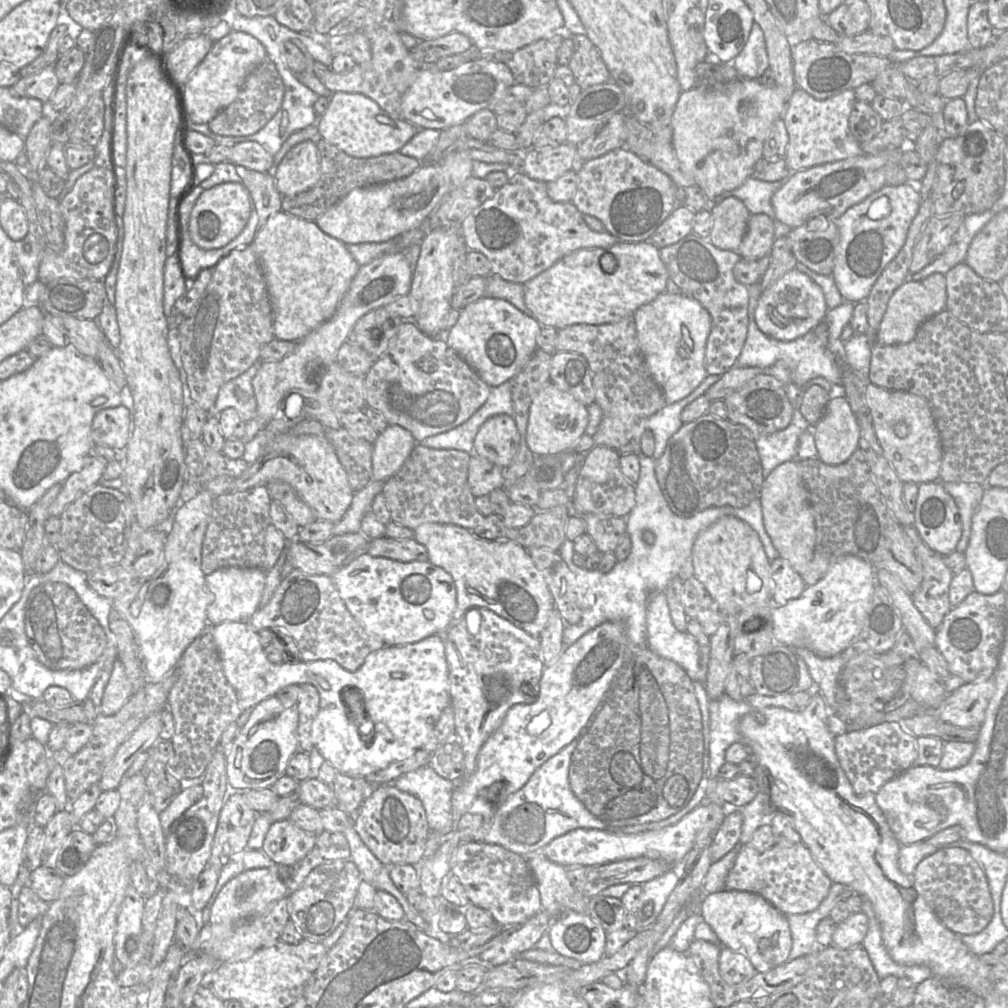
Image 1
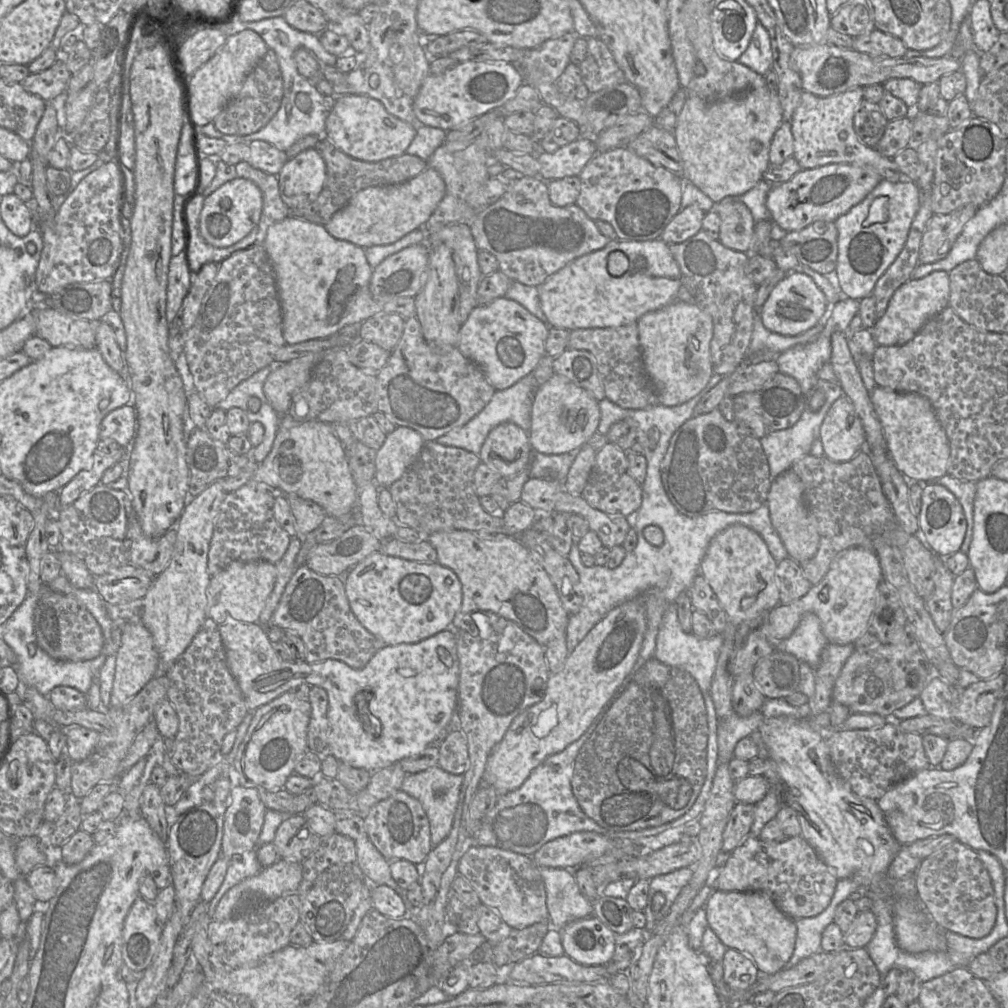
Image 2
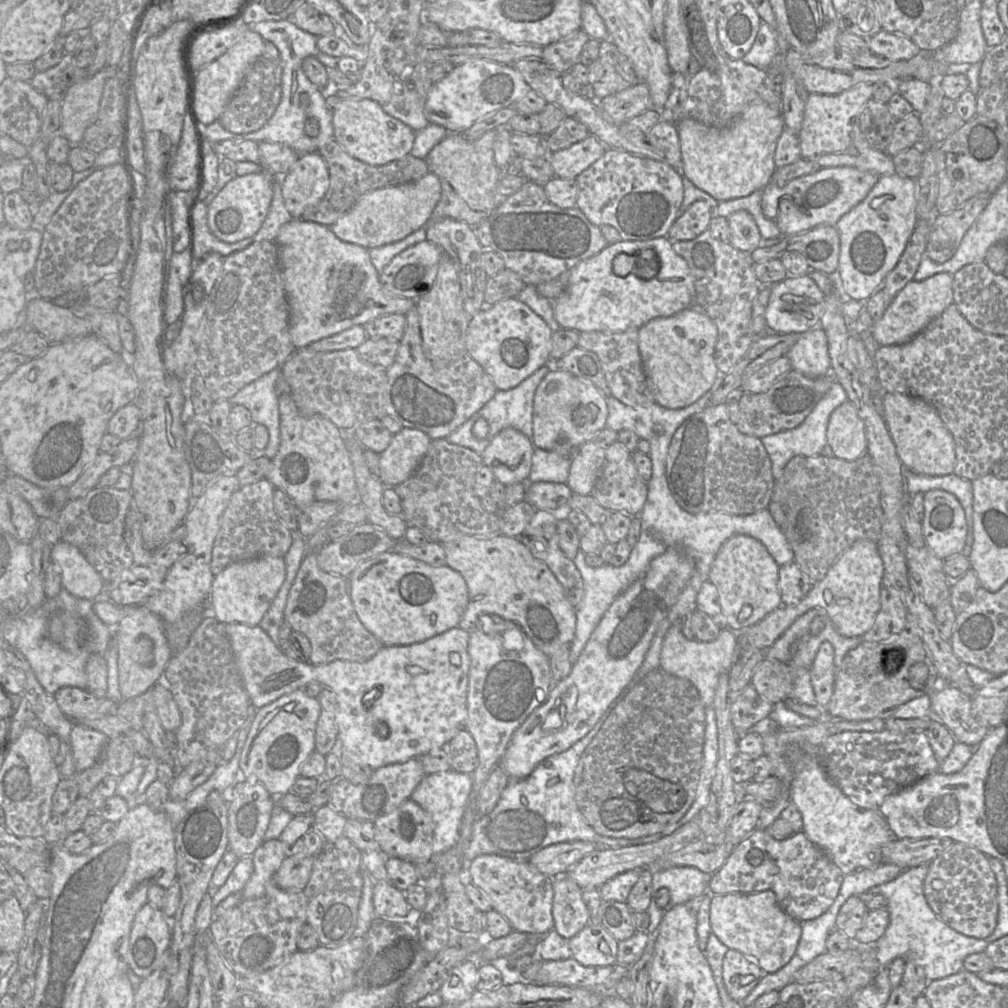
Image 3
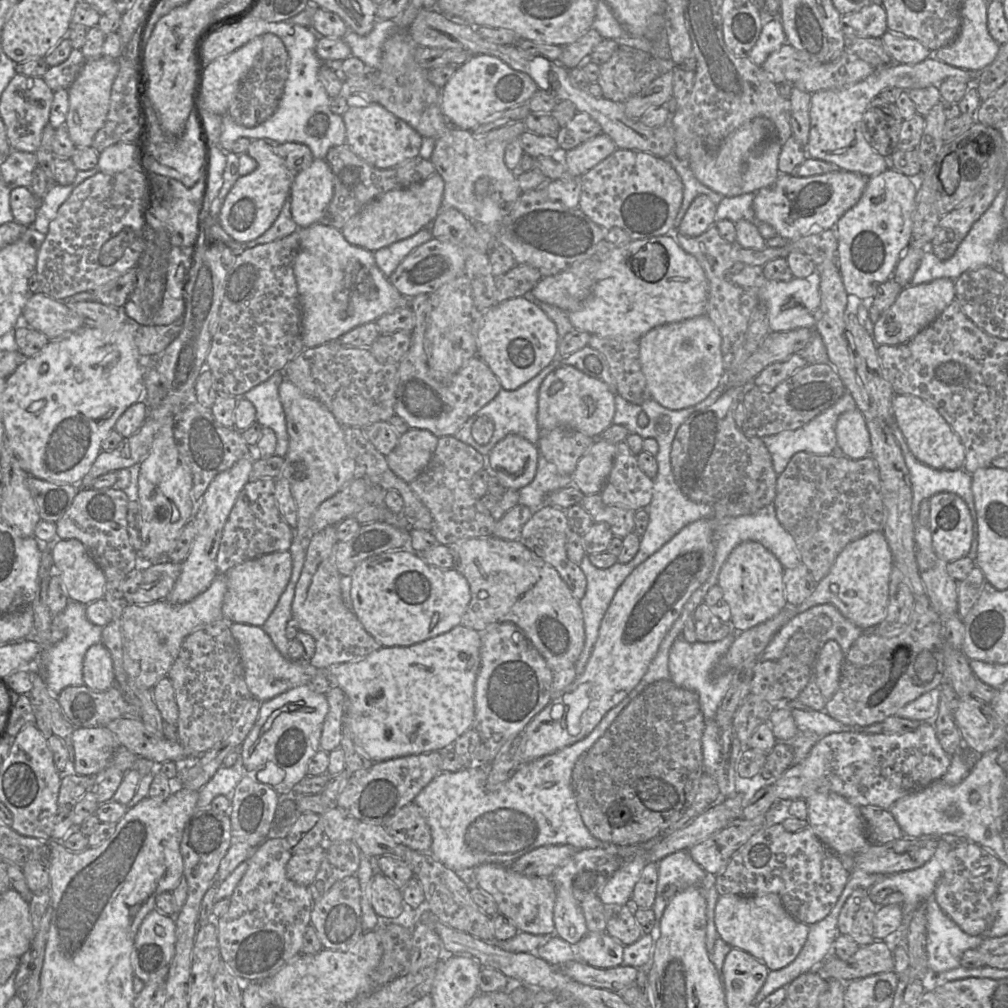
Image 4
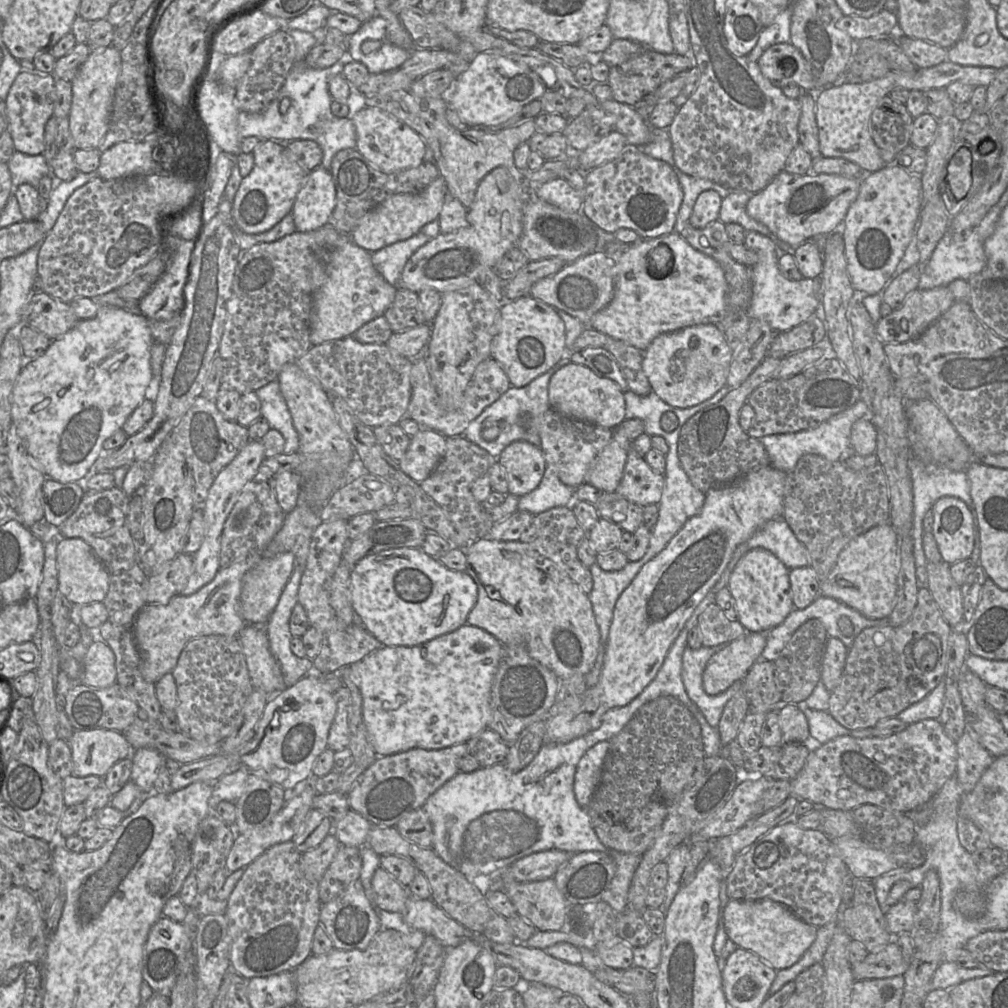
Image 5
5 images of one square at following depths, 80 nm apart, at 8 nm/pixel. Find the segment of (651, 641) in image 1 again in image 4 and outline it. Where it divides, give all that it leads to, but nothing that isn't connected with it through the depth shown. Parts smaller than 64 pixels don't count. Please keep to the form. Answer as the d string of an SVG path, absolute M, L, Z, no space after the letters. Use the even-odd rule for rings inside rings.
M737 632L728 635L720 641L707 643L698 641L689 643L684 640L682 635L680 635L670 648L668 657L670 679L677 686L694 691L698 694L700 709L705 721L715 719L717 710L734 678L736 670L729 670L725 675L716 681L711 680L710 672L718 660L728 652L736 639L736 635Z

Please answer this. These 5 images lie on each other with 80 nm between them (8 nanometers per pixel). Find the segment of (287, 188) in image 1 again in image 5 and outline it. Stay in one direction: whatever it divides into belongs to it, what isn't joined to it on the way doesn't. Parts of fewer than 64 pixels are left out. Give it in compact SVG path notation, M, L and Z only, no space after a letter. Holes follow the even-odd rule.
M318 167L310 171L306 180L297 193L292 215L296 231L309 232L316 230L328 223L336 204L336 189L330 171Z

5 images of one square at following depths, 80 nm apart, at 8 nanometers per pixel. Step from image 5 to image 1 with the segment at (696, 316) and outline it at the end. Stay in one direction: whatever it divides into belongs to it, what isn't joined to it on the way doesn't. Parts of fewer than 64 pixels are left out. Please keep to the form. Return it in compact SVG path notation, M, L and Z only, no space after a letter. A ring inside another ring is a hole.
M618 241L608 248L591 247L577 249L556 261L551 267L523 283L524 301L527 308L542 326L557 329L573 324L604 324L618 321L633 315L637 308L655 299L666 291L668 271L660 259L659 248L650 241ZM605 253L612 253L617 259L617 268L613 273L606 273L600 265L600 258Z

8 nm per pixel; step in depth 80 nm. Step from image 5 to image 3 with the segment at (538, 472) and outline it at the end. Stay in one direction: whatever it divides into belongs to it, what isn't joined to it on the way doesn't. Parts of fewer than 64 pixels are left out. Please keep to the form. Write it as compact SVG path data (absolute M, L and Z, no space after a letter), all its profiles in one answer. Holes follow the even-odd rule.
M507 427L497 433L482 453L483 464L504 485L528 479L532 455L532 440L519 430Z

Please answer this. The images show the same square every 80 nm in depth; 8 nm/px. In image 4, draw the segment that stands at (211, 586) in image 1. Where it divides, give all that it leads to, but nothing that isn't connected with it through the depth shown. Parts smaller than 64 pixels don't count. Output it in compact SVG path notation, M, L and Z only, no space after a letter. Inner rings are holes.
M288 551L259 556L230 568L225 573L227 590L222 604L223 619L262 627L288 584L291 572L292 557Z

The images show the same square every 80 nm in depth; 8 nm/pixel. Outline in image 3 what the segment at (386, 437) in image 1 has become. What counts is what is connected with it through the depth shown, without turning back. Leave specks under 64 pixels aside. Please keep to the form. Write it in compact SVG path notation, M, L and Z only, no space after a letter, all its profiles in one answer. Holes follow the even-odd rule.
M404 428L393 434L389 446L379 454L379 479L385 487L407 480L417 469L431 443L423 431Z

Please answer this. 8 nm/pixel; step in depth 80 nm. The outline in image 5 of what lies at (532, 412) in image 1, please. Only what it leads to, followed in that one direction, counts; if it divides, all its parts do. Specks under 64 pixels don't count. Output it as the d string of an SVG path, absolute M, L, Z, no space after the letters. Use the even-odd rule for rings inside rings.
M570 362L551 376L548 400L550 408L563 416L609 429L615 429L625 419L625 399L619 386L613 380L600 377L578 363Z

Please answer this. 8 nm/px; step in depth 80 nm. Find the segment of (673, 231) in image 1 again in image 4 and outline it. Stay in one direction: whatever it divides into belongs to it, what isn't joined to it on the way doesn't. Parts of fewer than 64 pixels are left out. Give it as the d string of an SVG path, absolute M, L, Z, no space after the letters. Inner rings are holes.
M705 194L694 198L682 218L677 231L695 237L705 232L716 222L717 205Z

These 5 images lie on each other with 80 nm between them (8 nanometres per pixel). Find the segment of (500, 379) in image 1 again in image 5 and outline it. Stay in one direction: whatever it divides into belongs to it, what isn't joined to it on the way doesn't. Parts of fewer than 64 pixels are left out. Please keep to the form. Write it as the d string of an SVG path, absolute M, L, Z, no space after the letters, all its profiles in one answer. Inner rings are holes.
M530 295L521 296L500 307L499 331L491 343L491 358L501 365L511 386L522 387L568 353L565 338L565 324L554 307Z

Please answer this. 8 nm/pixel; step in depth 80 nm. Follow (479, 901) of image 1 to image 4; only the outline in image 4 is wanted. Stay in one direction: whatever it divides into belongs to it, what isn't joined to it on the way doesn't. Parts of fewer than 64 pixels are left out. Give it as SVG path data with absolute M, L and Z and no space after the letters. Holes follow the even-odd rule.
M486 863L474 868L477 887L488 892L495 900L499 914L507 917L519 932L535 935L555 934L554 906L556 902L556 884L550 877L526 876L513 871L509 865Z

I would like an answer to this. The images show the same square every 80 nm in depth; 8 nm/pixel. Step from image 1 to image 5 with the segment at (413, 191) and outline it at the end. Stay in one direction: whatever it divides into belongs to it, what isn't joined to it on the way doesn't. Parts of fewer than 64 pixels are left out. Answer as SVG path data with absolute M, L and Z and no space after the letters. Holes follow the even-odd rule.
M438 176L419 192L393 194L361 218L358 225L351 231L350 238L368 252L405 240L418 233L425 224L438 218L446 193L445 181Z

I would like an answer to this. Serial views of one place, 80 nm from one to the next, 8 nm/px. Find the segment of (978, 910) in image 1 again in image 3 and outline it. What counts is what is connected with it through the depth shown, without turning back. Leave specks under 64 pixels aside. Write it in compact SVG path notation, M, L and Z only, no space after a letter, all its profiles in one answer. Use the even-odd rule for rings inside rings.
M954 842L929 863L924 895L933 912L948 926L969 937L984 939L995 930L998 920L997 881L988 856L972 846Z

